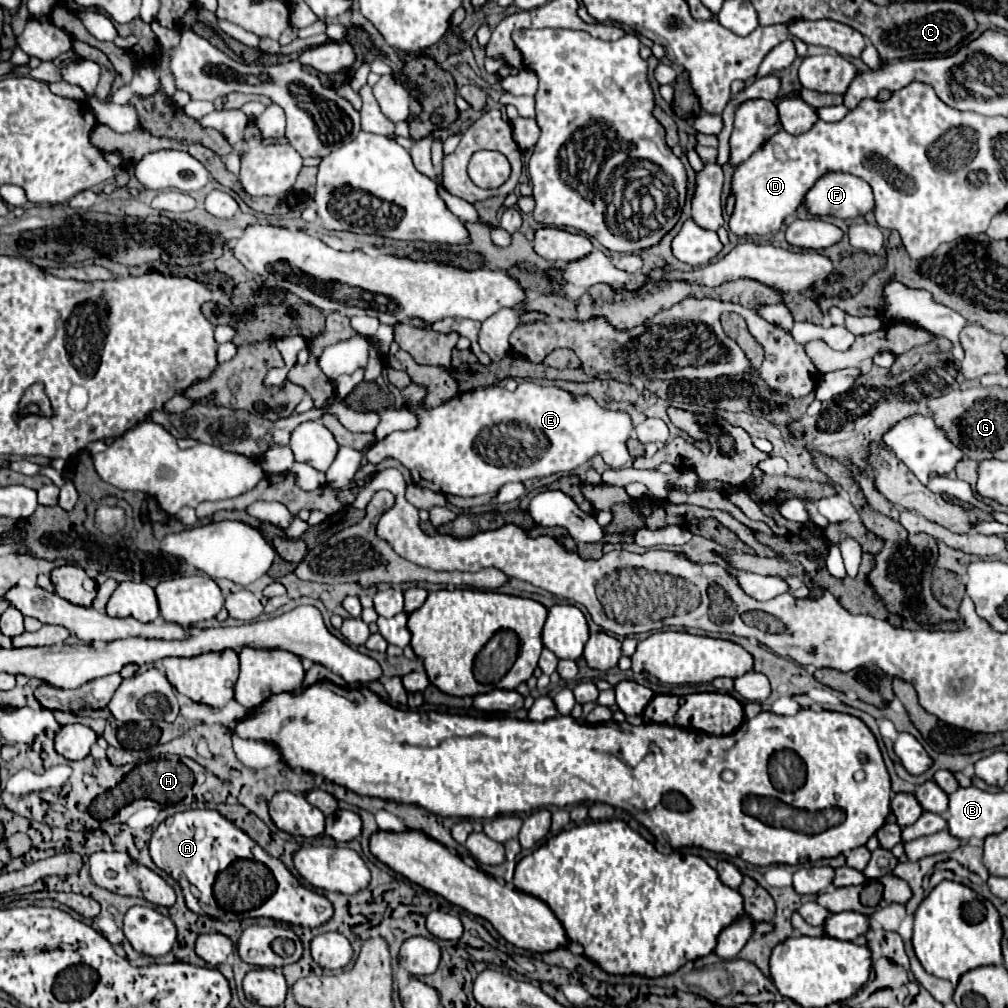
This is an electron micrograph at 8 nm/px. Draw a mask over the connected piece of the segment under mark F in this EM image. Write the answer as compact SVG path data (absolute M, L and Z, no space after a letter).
M824 174L802 200L812 216L856 218L874 208L870 186L852 174Z

